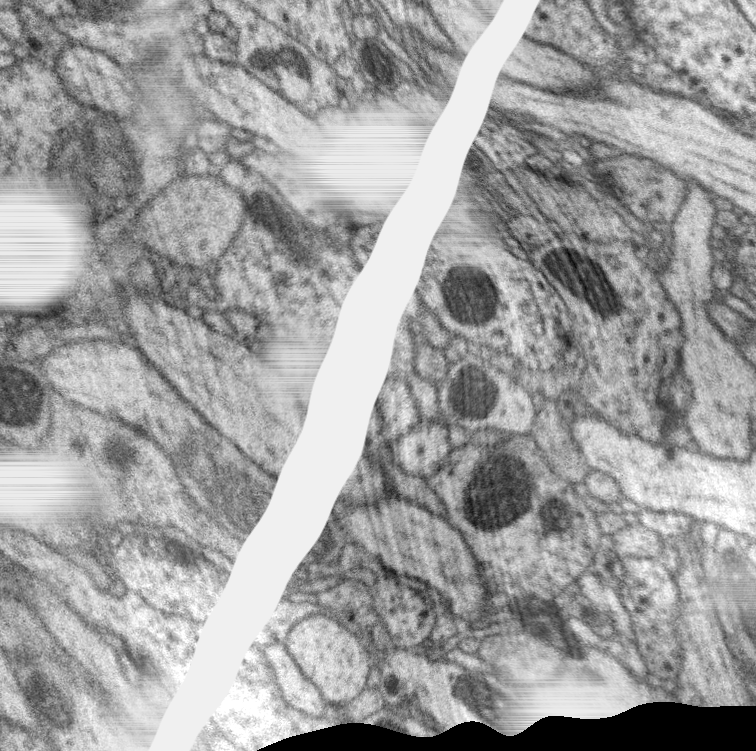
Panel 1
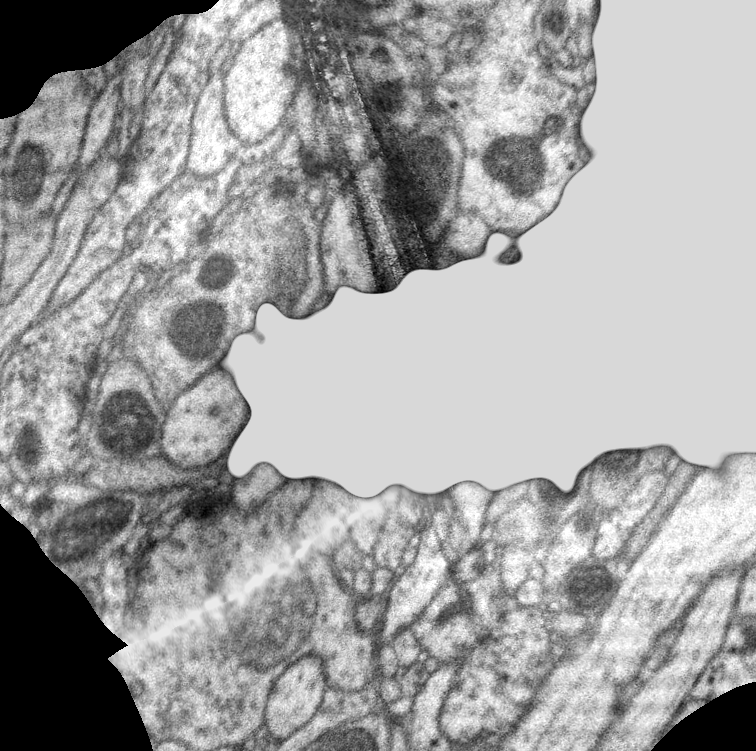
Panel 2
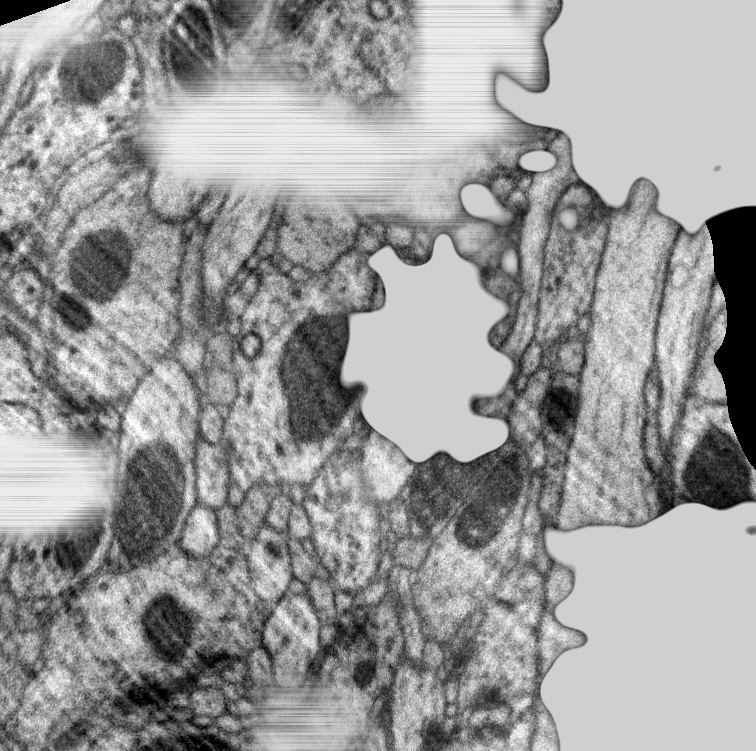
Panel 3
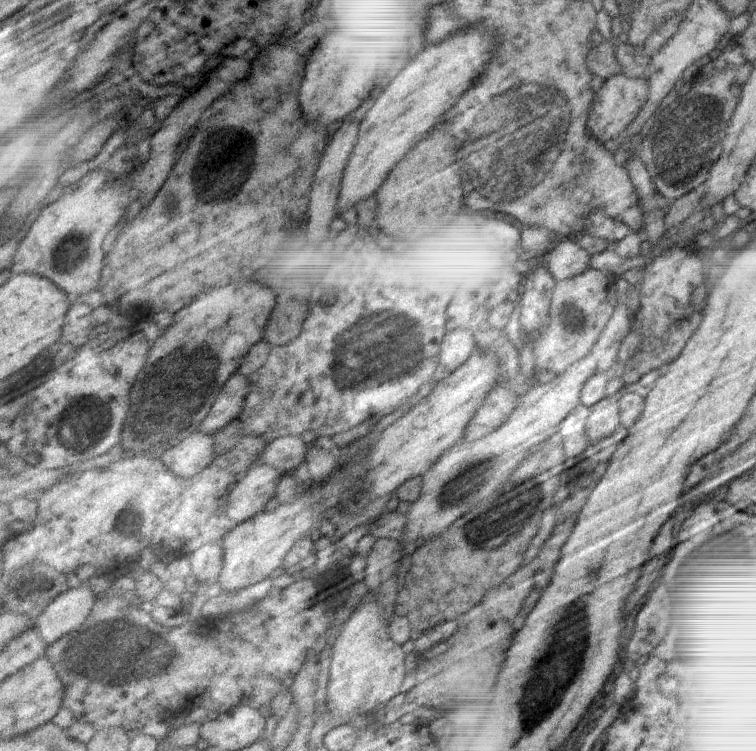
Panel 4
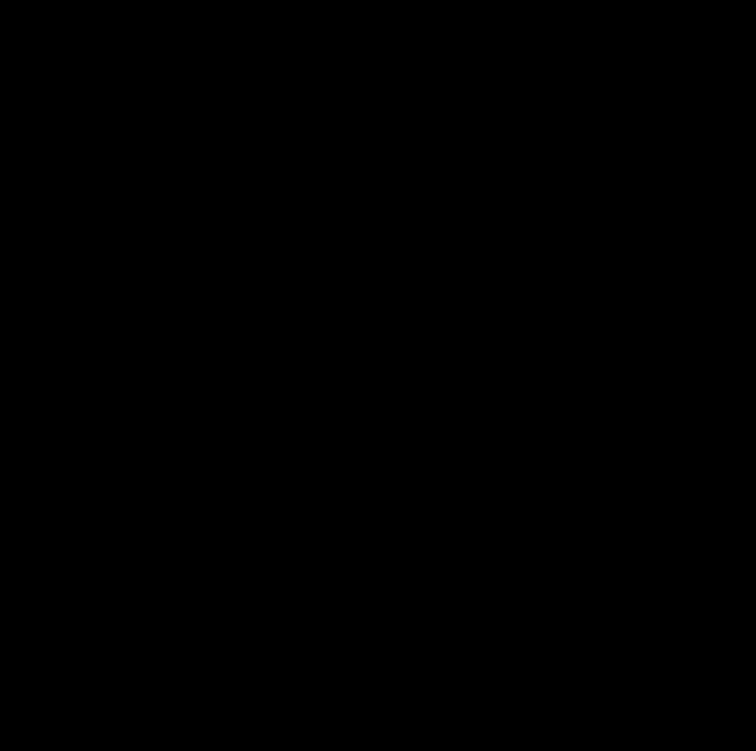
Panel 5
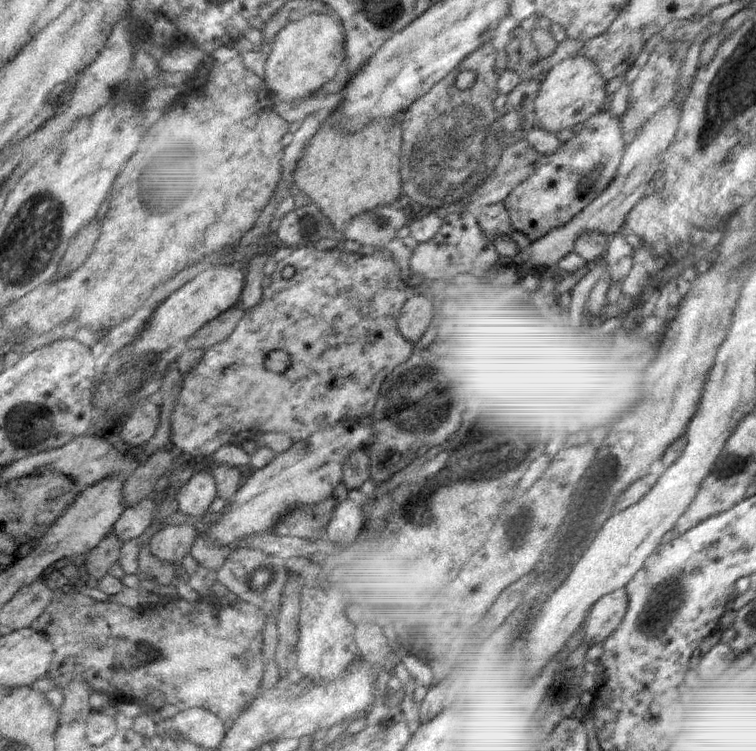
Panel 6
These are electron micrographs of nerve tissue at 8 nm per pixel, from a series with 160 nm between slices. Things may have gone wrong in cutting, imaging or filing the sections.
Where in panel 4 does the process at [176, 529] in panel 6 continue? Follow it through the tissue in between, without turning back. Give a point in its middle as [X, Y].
[207, 564]

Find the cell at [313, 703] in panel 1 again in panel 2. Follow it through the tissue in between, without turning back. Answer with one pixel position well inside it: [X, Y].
[213, 146]

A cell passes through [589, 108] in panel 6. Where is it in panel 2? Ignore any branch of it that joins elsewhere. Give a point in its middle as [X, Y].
[297, 697]

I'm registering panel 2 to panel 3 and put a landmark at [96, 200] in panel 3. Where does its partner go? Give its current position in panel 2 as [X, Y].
[144, 368]

